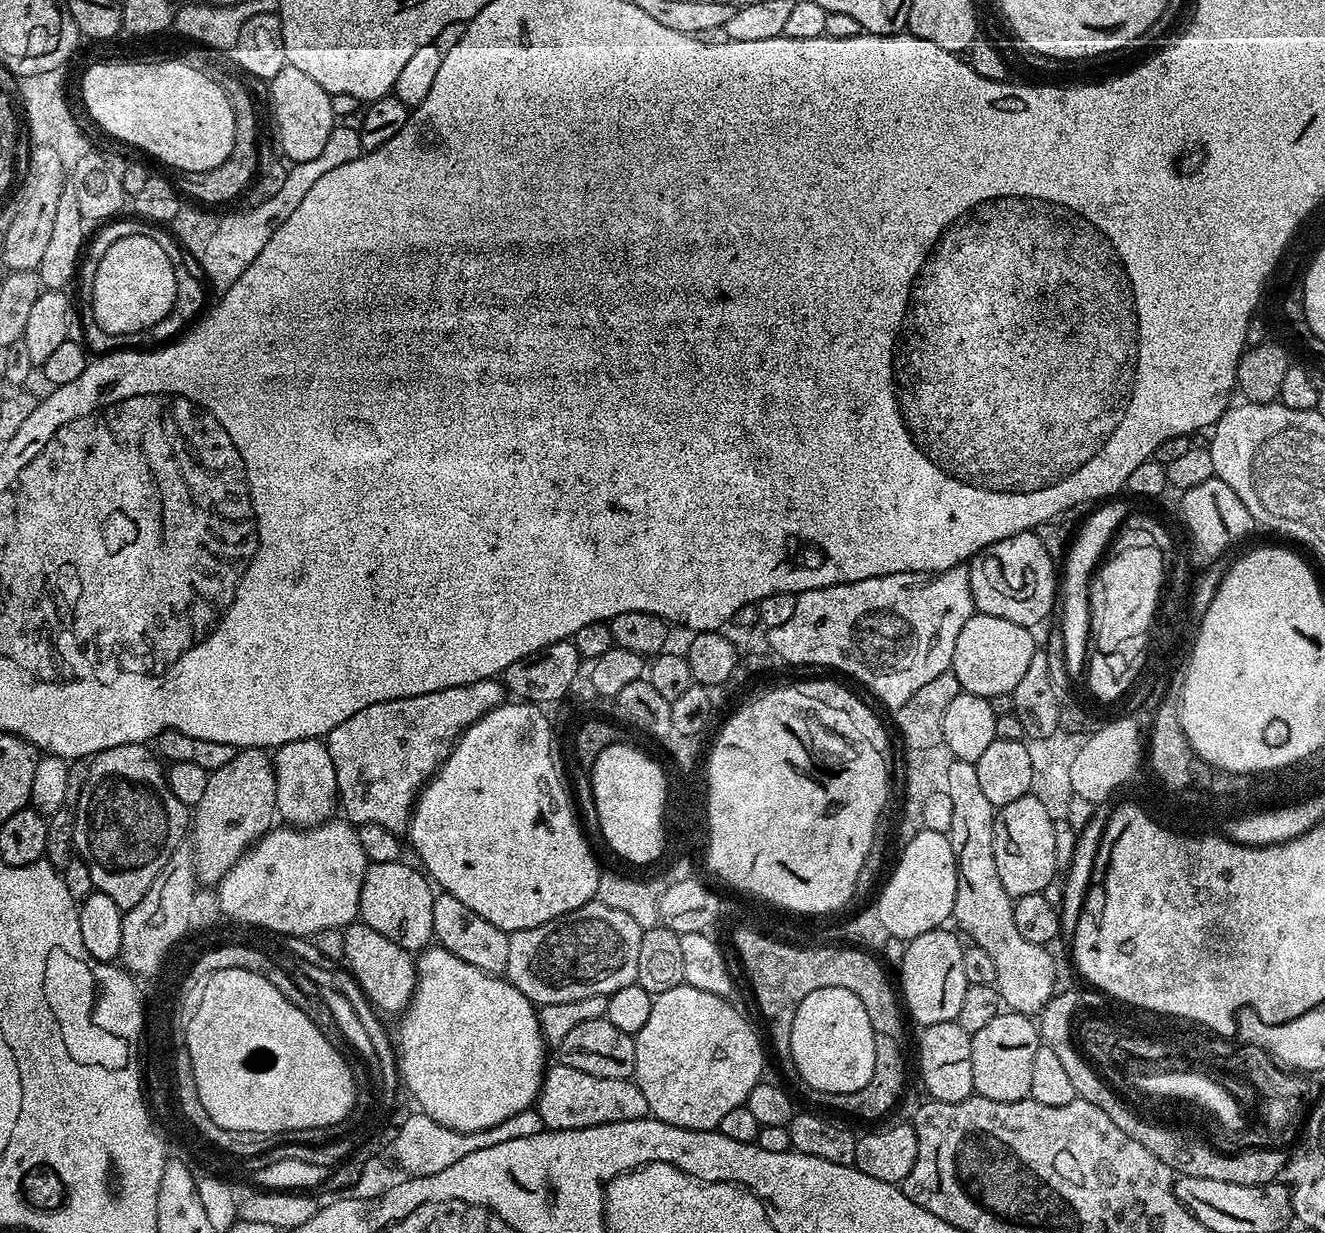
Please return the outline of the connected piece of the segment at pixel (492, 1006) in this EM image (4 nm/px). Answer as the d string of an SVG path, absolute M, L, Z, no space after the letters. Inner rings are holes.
M429 946L419 953L416 960L416 993L412 996L412 1003L408 1005L403 1013L404 1021L400 1024L400 1048L398 1047L398 1068L402 1073L402 1080L408 1083L414 1099L420 1103L419 1111L423 1115L434 1118L442 1126L459 1132L484 1132L487 1128L496 1128L507 1119L514 1118L516 1114L535 1105L540 1088L544 1085L546 1063L544 1064L544 1048L546 1041L544 1031L540 1028L540 1017L537 1005L526 999L513 984L507 979L491 972L478 970L478 966L470 966L470 962L464 962L441 946Z

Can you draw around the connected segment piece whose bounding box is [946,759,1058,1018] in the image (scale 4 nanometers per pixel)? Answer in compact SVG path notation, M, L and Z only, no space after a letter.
M953 759L946 785L950 803L954 809L950 830L946 833L952 841L956 855L956 897L951 919L960 923L959 931L966 932L975 947L986 950L998 970L995 989L1000 999L1011 1011L1020 1012L1029 1018L1035 1017L1051 1002L1056 985L1056 964L1047 947L1026 942L1014 926L1014 900L1006 894L998 878L998 866L994 866L994 822L997 809L978 783L975 764Z

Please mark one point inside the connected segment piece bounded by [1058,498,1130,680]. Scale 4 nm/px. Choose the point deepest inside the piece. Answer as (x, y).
(1088, 545)

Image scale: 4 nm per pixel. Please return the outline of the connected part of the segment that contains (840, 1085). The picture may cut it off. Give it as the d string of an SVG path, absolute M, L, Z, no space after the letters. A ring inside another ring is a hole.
M823 988L806 994L786 1034L790 1038L794 1072L814 1091L844 1096L862 1090L870 1082L878 1033L872 1029L870 1014L866 1014L866 1006L862 1006L858 994L841 988Z

